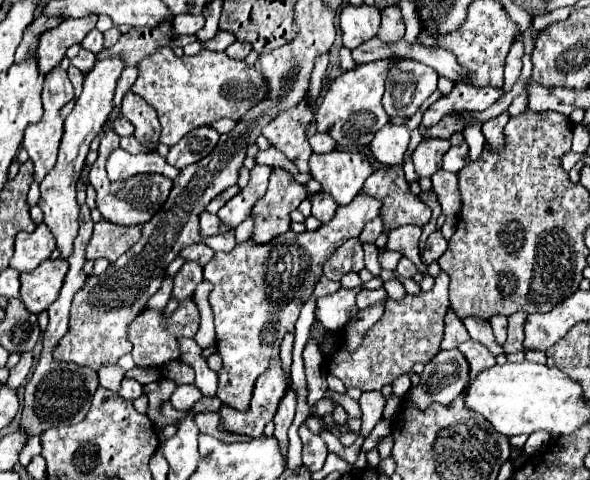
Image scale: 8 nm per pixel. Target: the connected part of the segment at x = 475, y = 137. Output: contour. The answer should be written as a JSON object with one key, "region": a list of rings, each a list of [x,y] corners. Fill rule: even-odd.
{"region":[[[472,124],[472,126],[466,126],[464,128],[464,138],[470,146],[470,160],[478,160],[482,150],[484,150],[484,136],[480,132],[480,124]]]}

